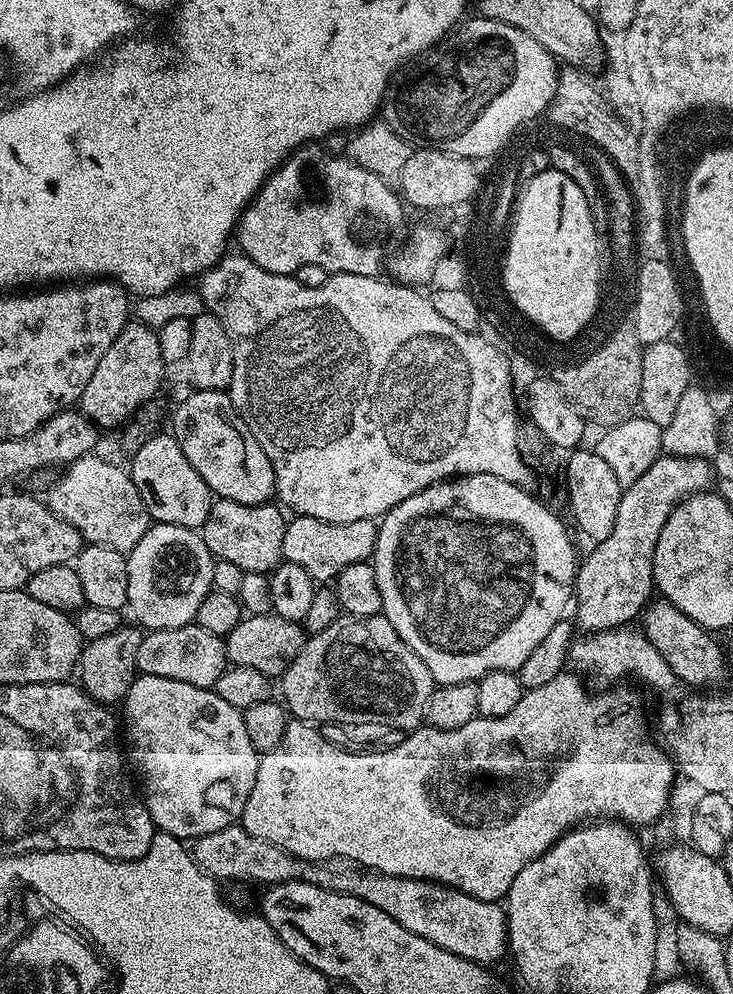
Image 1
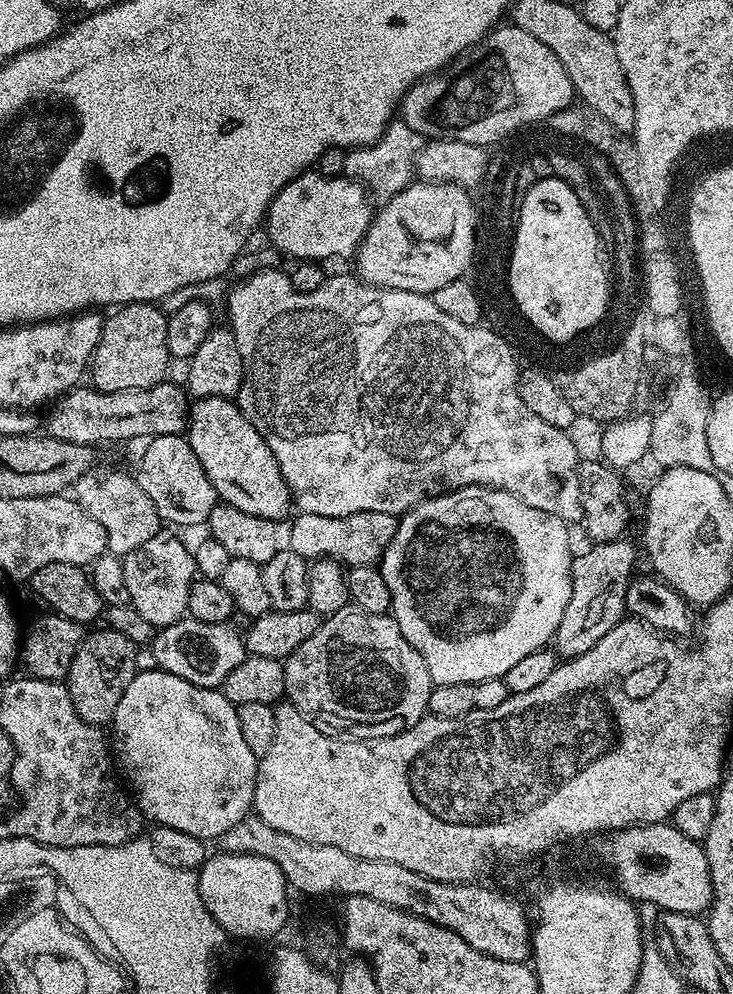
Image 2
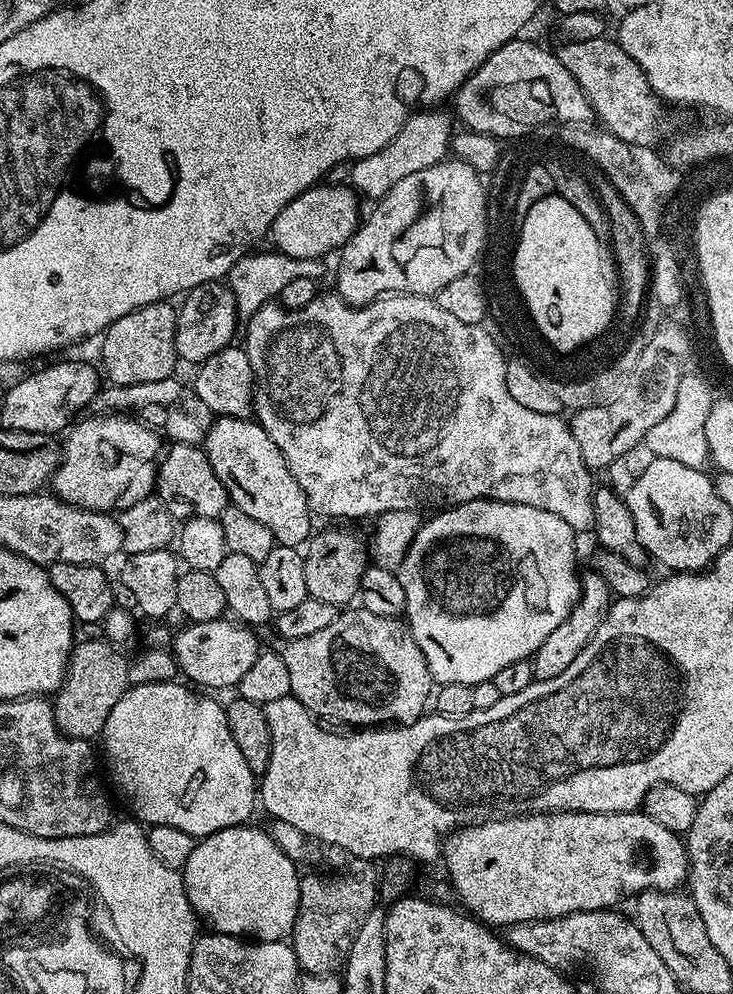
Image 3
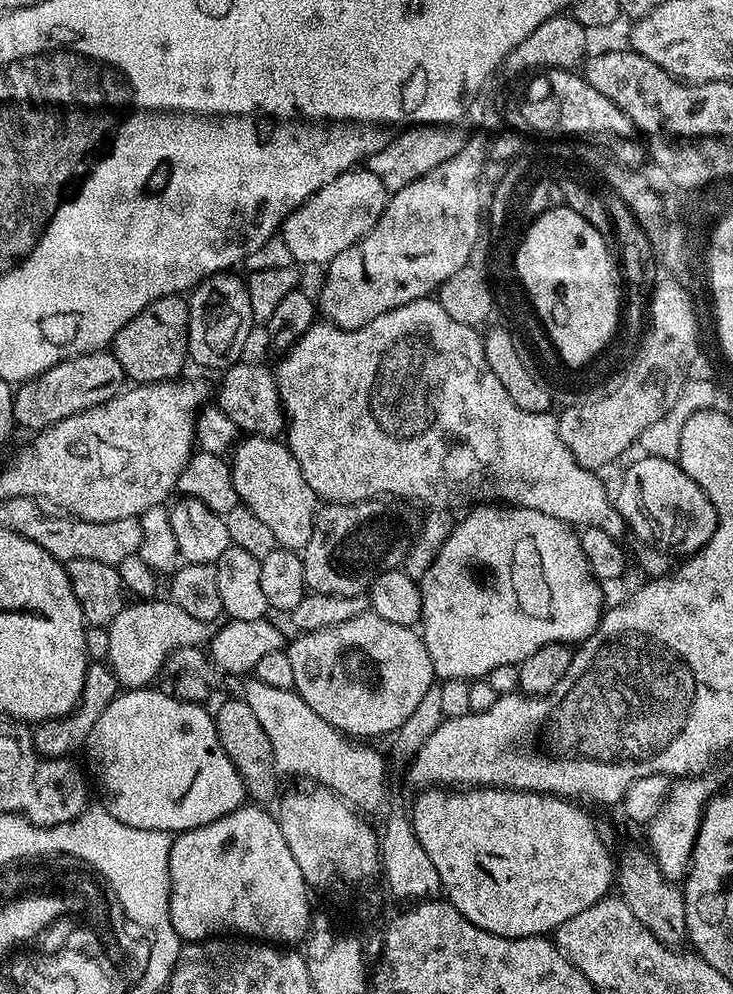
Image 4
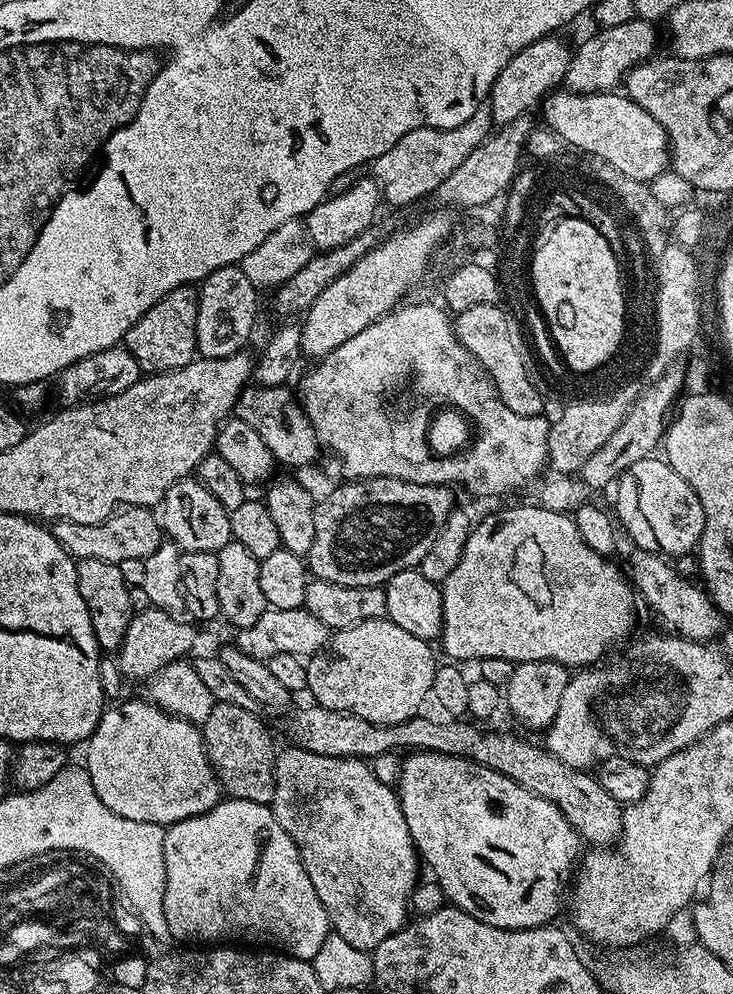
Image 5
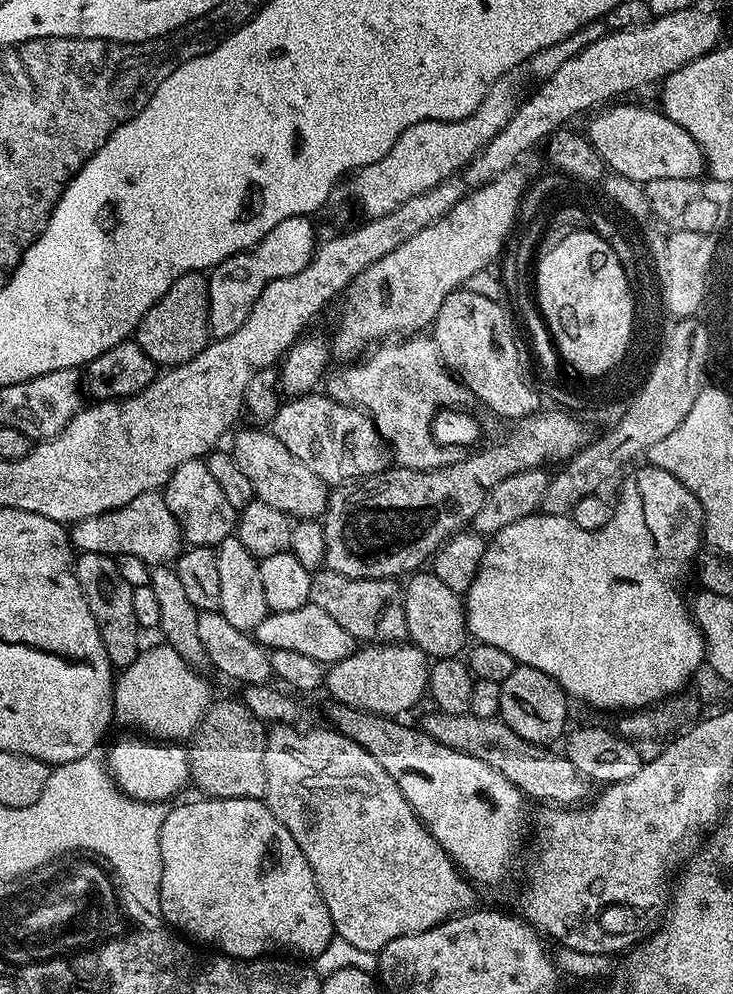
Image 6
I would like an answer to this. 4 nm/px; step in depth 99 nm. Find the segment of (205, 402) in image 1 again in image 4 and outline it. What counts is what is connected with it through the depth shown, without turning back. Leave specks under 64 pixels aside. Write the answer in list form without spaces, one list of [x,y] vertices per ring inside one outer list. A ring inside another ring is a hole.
[[[245,435],[231,449],[230,467],[237,501],[254,510],[255,516],[273,532],[279,547],[302,550],[314,530],[318,498],[306,483],[302,466],[298,466],[298,458],[294,458],[287,443],[271,436]]]

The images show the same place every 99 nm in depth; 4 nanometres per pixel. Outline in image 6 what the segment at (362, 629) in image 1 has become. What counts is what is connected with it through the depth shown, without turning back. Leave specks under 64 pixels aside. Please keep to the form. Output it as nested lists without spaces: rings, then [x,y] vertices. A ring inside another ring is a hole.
[[[411,642],[399,644],[369,643],[357,647],[326,672],[326,689],[337,704],[345,704],[379,716],[399,717],[408,712],[428,691],[429,657]]]

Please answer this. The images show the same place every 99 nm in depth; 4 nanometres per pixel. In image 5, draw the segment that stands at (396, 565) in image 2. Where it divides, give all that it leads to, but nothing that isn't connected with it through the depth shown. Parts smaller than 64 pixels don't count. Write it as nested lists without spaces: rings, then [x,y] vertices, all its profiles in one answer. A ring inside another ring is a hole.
[[[535,503],[532,504],[524,504],[521,508],[504,508],[501,512],[492,512],[485,520],[477,519],[474,527],[469,531],[468,541],[462,550],[462,558],[458,562],[458,566],[454,566],[454,570],[450,570],[450,574],[444,579],[440,589],[444,629],[440,631],[439,639],[444,640],[444,652],[448,655],[445,657],[449,661],[473,660],[473,662],[479,662],[486,658],[506,658],[513,662],[557,660],[569,670],[579,670],[595,665],[599,661],[596,659],[607,650],[608,643],[612,639],[623,641],[633,631],[633,629],[631,630],[632,615],[636,612],[638,596],[628,576],[622,571],[621,565],[619,563],[616,563],[617,565],[611,564],[613,561],[609,557],[599,556],[597,552],[590,550],[590,546],[586,546],[586,542],[582,542],[576,529],[575,519],[571,515],[555,512],[549,508],[541,508]]]

